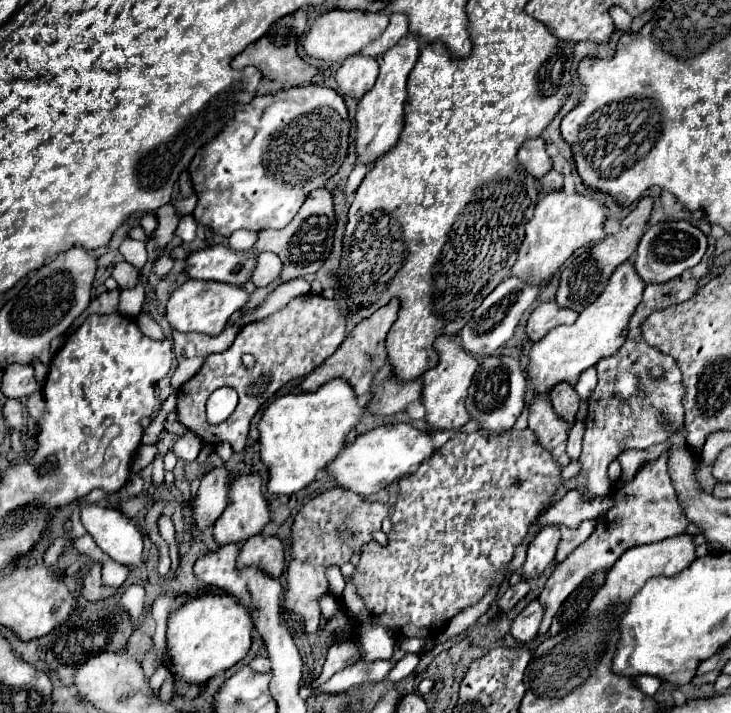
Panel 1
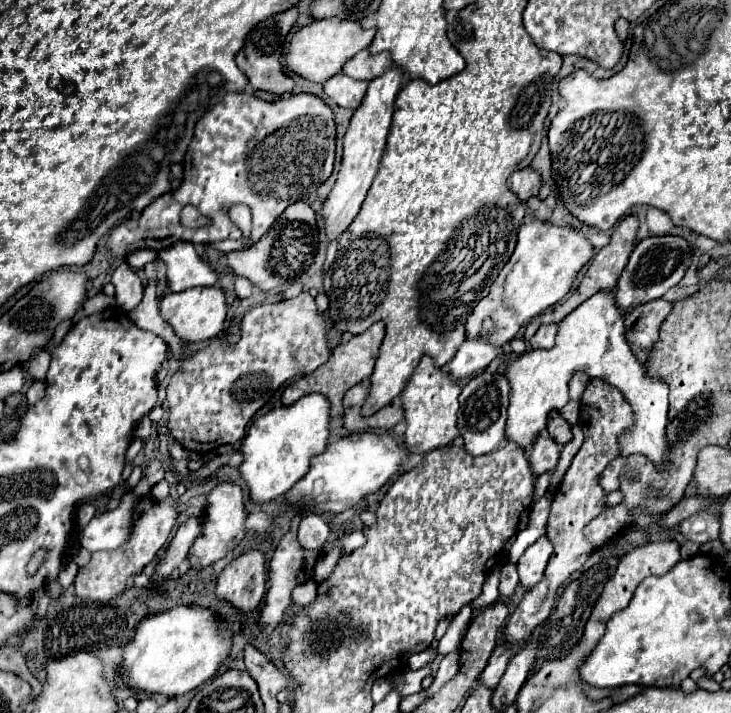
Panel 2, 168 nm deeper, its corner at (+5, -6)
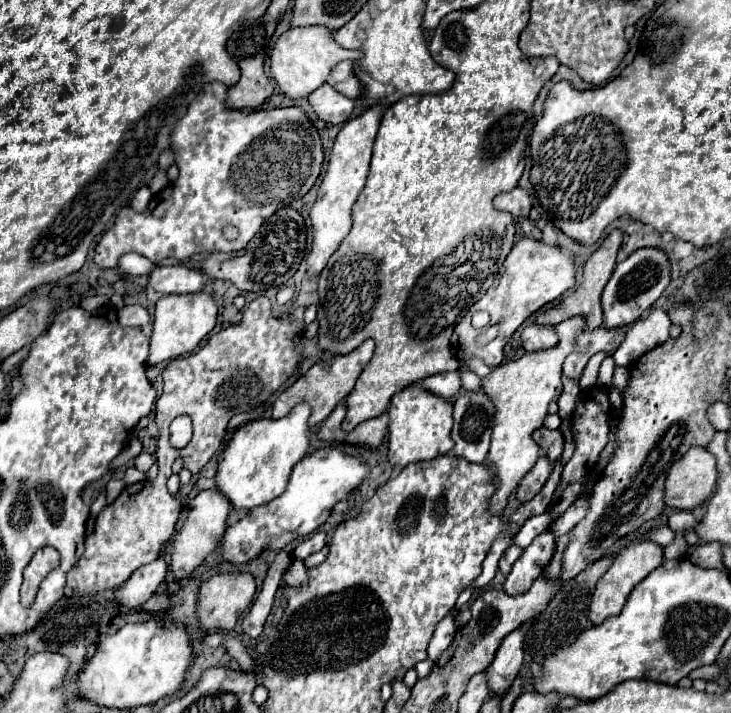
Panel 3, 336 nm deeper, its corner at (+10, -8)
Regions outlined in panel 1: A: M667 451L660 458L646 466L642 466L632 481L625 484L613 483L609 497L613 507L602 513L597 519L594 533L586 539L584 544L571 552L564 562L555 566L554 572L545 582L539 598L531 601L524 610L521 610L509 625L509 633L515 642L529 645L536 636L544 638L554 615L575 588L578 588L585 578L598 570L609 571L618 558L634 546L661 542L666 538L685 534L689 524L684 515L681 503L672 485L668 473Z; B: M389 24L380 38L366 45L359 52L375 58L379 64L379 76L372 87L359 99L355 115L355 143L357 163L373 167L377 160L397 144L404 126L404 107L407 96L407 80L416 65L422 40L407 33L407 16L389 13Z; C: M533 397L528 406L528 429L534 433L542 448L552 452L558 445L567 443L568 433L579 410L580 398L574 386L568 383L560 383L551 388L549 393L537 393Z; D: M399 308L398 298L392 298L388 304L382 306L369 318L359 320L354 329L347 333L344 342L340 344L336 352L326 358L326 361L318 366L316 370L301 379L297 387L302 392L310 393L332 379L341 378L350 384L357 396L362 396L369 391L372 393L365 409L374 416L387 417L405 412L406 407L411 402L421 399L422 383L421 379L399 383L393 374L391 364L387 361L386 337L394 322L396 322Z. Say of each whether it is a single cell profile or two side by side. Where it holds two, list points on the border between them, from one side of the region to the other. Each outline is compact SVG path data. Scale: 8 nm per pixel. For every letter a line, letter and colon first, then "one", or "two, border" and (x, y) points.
A: two, border (537, 598), (544, 608), (544, 613), (536, 632), (537, 635)
B: two, border (407, 34), (391, 47), (375, 58)
C: two, border (549, 393), (548, 399), (553, 411), (570, 426)
D: two, border (388, 362), (373, 376), (369, 390)

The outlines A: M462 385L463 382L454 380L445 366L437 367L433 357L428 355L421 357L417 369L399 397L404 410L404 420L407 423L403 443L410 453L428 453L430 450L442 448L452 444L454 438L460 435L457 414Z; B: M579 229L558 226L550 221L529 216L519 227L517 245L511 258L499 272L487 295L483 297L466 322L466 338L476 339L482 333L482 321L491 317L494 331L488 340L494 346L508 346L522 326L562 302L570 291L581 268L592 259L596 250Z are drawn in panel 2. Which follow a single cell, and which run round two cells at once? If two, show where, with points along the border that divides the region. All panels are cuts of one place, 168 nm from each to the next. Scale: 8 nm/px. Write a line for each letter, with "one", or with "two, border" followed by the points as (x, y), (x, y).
A: one
B: one

